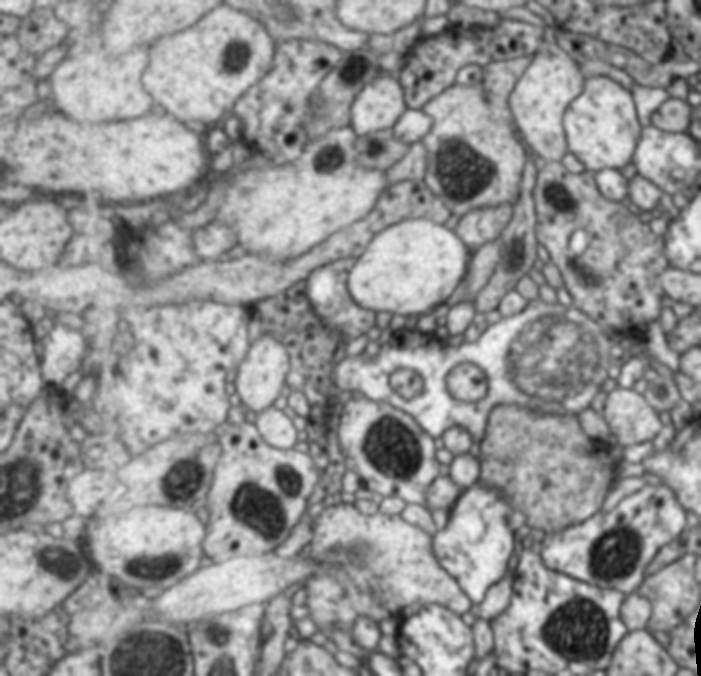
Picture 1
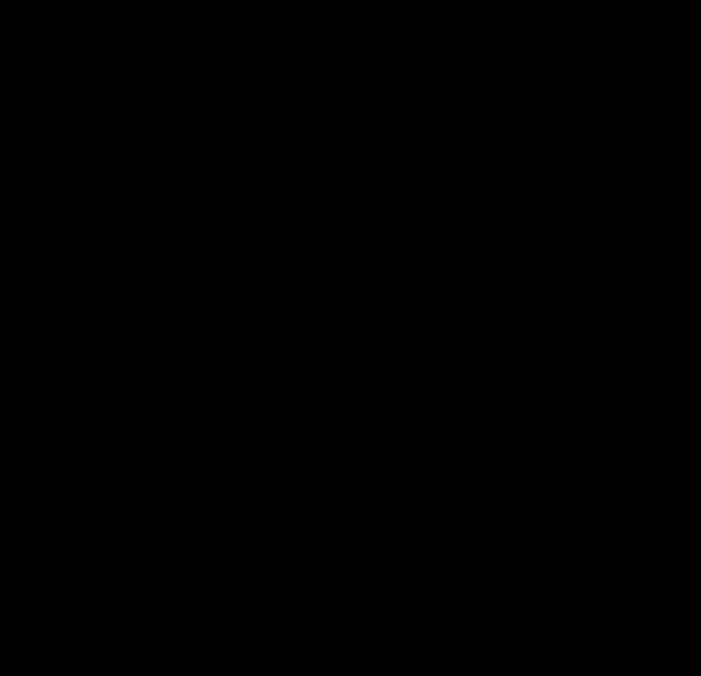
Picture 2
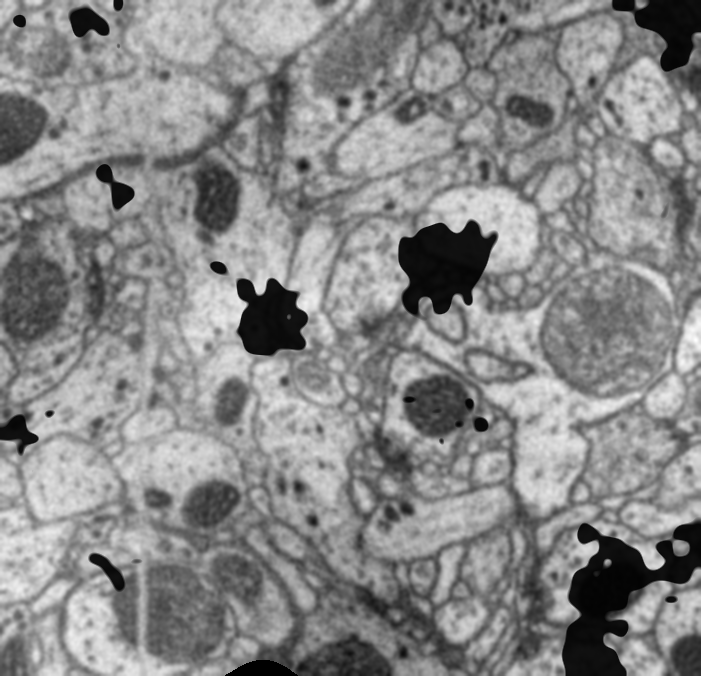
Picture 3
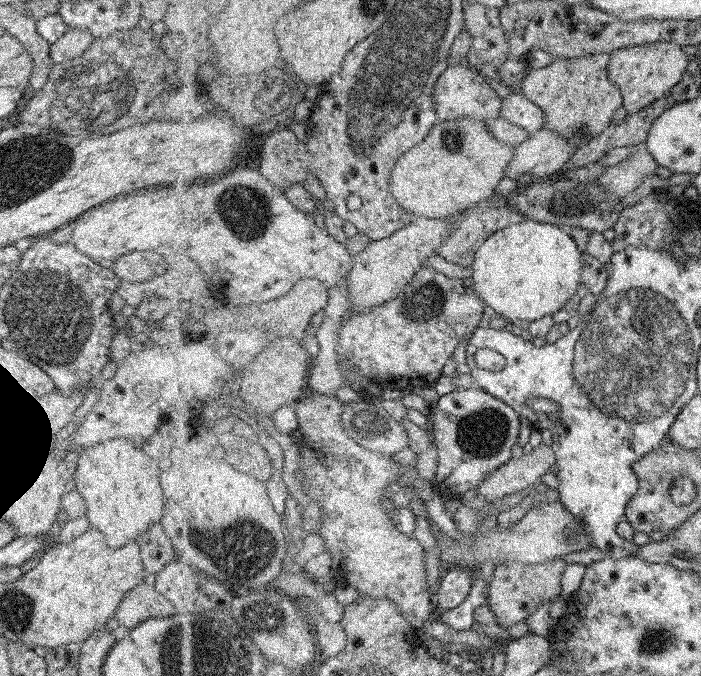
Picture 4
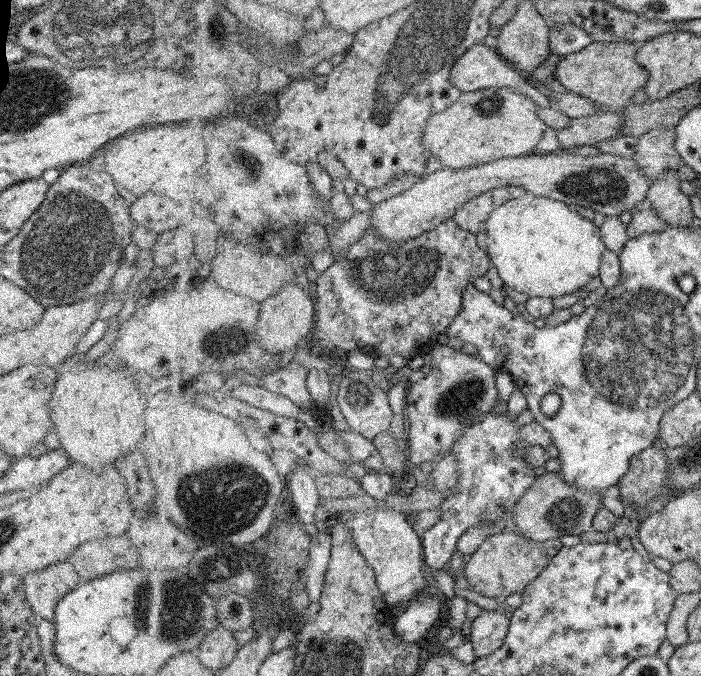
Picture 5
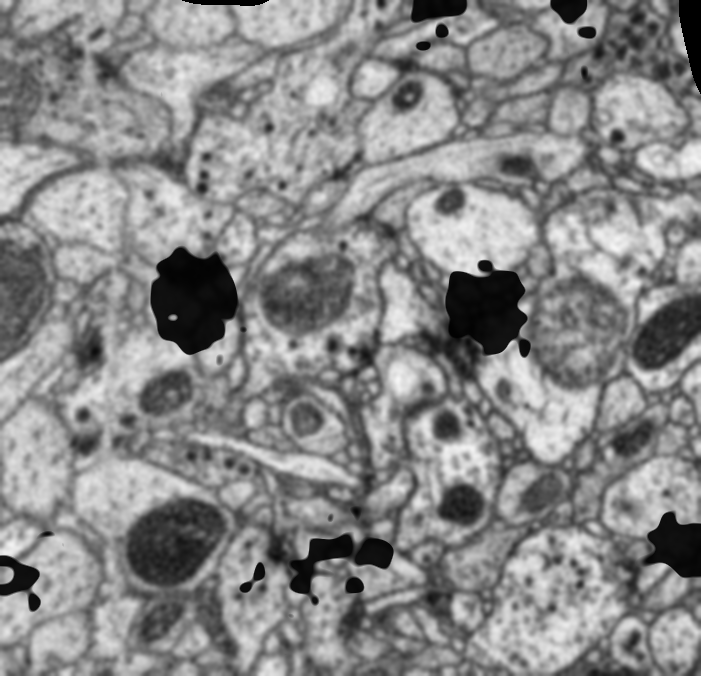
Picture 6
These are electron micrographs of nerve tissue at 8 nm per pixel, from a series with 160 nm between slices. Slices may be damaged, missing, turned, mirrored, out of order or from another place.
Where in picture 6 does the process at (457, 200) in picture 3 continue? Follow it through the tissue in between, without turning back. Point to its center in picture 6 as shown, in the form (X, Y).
(470, 230)

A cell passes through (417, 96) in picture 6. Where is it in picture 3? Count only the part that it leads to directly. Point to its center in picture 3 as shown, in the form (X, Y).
(410, 132)

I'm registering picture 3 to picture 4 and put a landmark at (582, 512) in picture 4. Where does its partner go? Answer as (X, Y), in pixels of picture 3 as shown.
(540, 480)

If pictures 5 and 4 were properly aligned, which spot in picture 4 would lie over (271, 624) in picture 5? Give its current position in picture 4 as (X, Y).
(296, 668)

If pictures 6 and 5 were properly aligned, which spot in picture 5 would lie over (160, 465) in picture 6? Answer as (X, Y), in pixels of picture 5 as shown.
(223, 414)

